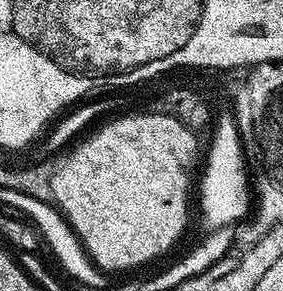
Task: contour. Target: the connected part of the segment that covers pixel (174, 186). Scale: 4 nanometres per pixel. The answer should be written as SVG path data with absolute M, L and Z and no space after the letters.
M159 113L151 114L124 115L121 119L116 119L113 123L108 123L105 127L98 128L89 139L81 138L75 144L77 147L61 161L60 168L52 175L51 202L55 204L61 215L67 219L69 226L75 231L92 262L108 273L128 271L131 267L140 267L143 263L148 263L151 259L158 258L163 251L168 251L171 247L173 250L181 240L178 232L180 231L182 216L189 211L186 207L186 193L190 193L194 189L194 177L192 181L192 174L194 176L197 174L198 163L196 167L196 158L199 160L202 155L202 145L200 149L200 143L196 140L199 139L197 132L192 131L186 125L182 125L182 121L178 121L169 115L161 115Z

